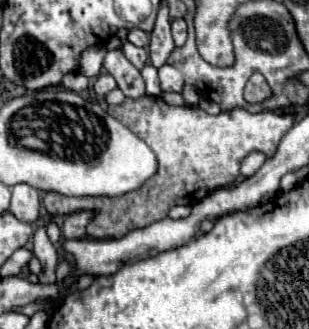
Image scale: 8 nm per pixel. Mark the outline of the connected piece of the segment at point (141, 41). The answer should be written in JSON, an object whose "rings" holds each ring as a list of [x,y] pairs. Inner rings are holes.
{"rings":[[[132,29],[132,31],[128,31],[128,41],[130,43],[134,43],[136,47],[146,47],[148,43],[150,43],[150,37],[148,37],[148,33],[144,33],[142,29]]]}

